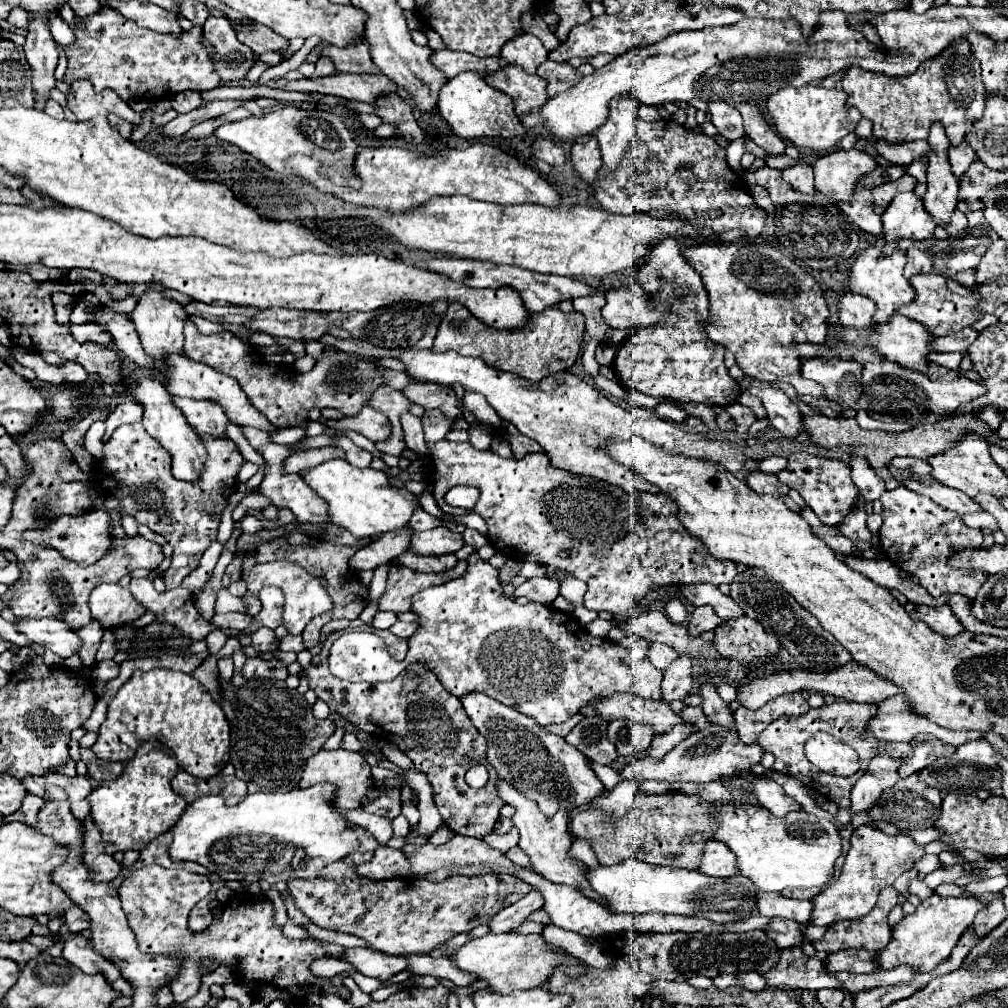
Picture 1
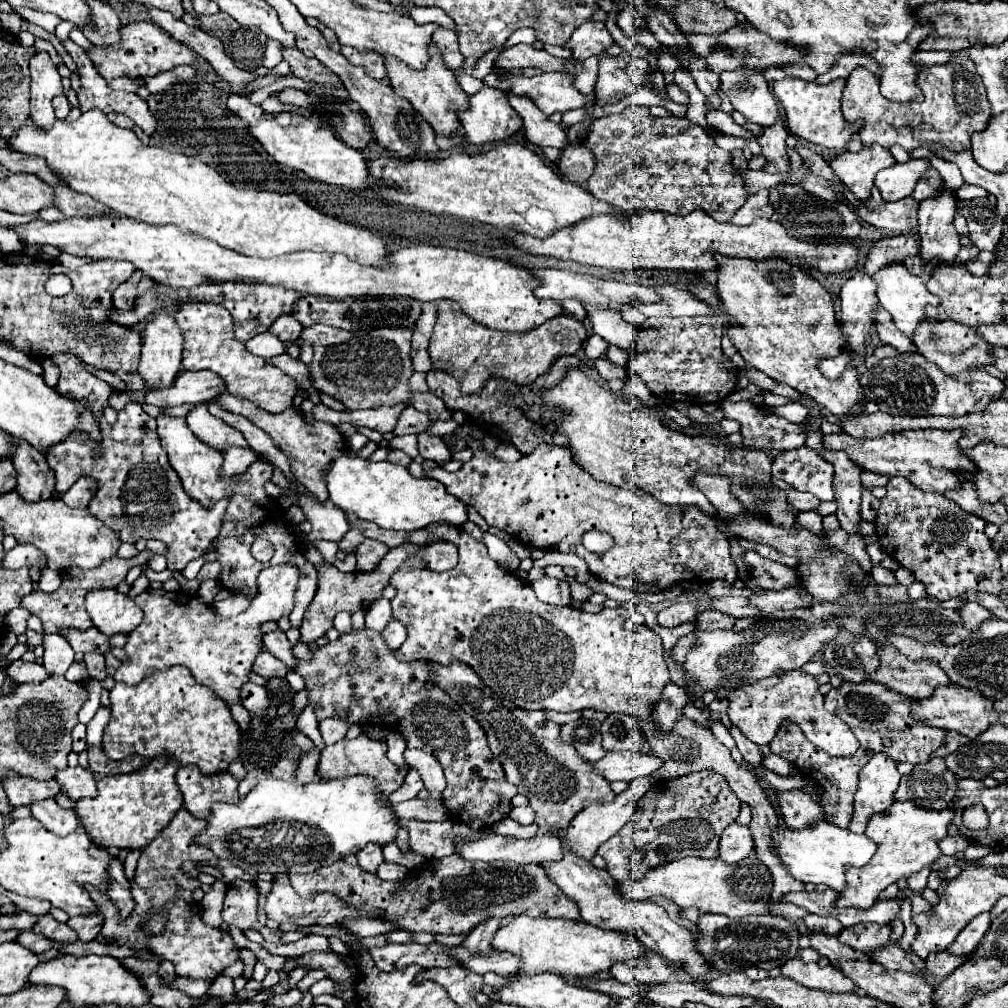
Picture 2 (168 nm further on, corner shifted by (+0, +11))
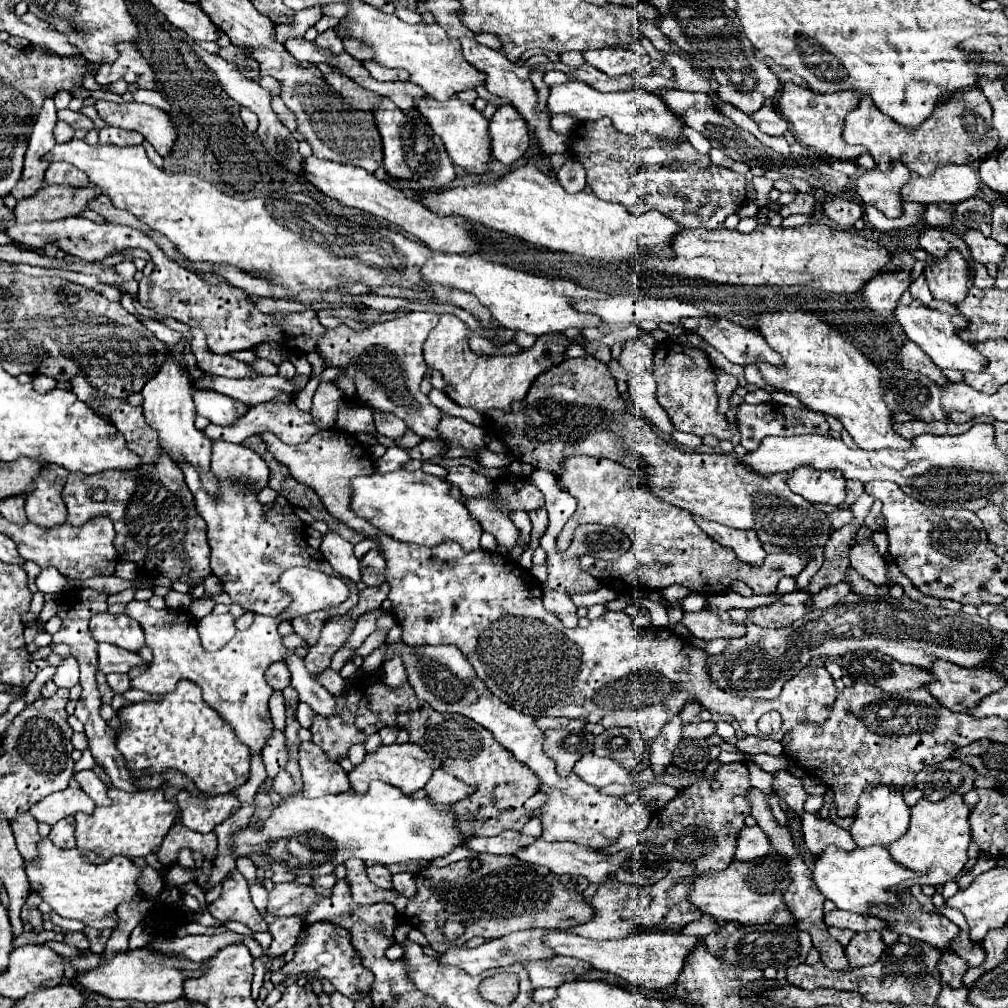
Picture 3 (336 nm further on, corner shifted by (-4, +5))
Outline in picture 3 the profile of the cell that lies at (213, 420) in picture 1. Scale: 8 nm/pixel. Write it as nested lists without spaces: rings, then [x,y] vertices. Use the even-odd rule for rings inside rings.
[[[223,439],[213,441],[211,471],[217,477],[241,477],[259,491],[267,487],[269,479],[265,461],[253,449],[241,443],[227,443]]]

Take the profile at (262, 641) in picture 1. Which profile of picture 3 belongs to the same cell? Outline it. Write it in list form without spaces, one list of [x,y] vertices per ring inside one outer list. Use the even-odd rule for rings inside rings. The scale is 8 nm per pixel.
[[[289,651],[283,661],[291,671],[291,685],[299,693],[299,699],[309,703],[311,709],[321,715],[333,713],[333,695],[311,677],[307,667],[303,665],[303,659]]]

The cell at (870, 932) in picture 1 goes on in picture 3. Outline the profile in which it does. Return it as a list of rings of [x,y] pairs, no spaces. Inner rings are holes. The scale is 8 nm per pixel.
[[[867,931],[867,933],[857,933],[851,943],[845,947],[845,955],[849,959],[849,965],[863,967],[863,965],[873,965],[875,961],[881,959],[885,953],[887,945],[881,939],[879,931]]]

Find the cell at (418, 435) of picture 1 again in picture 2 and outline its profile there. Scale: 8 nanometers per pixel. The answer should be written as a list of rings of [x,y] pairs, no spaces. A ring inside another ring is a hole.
[[[419,433],[419,455],[423,459],[431,459],[435,463],[447,463],[451,461],[451,451],[443,443],[441,437],[433,437],[429,433]]]

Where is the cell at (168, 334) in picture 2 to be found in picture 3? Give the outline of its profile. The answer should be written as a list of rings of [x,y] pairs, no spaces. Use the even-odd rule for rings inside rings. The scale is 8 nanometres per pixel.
[[[167,355],[165,363],[161,365],[159,373],[149,379],[141,391],[145,403],[143,403],[143,413],[145,413],[145,421],[159,433],[159,443],[161,447],[171,455],[173,461],[185,459],[191,465],[197,467],[197,471],[201,473],[201,481],[205,485],[205,489],[209,489],[209,493],[215,495],[217,487],[213,485],[215,477],[209,469],[209,445],[211,439],[203,433],[195,429],[195,405],[193,405],[193,397],[191,397],[191,385],[187,375],[183,373],[181,363],[175,361],[173,355]]]

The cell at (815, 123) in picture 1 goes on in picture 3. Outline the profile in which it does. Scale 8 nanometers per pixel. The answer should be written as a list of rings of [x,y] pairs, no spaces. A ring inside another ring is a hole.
[[[785,83],[779,95],[779,111],[791,123],[793,133],[803,145],[811,147],[817,153],[825,153],[833,159],[855,159],[865,149],[857,145],[847,145],[843,141],[843,121],[845,121],[847,111],[857,105],[859,97],[861,95],[857,95],[857,91],[851,91],[851,89],[837,91],[837,93],[817,93],[809,87]]]

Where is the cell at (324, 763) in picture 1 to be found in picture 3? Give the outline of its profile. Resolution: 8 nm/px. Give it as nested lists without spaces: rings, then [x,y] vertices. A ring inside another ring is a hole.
[[[413,743],[379,745],[377,751],[365,755],[361,765],[355,765],[349,771],[349,781],[351,781],[351,787],[355,793],[365,793],[365,789],[369,787],[369,781],[379,779],[379,781],[385,781],[385,783],[401,789],[405,795],[409,795],[417,789],[423,789],[425,783],[429,781],[433,769],[437,769],[437,767],[441,767],[441,761],[437,761],[435,757],[431,757],[429,753],[425,753],[421,747],[417,747]]]

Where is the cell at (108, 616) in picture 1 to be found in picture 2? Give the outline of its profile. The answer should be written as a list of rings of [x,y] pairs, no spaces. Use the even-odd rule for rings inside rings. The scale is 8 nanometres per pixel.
[[[115,589],[91,591],[85,599],[85,609],[93,625],[107,637],[117,633],[129,635],[129,631],[133,631],[143,619],[143,611],[135,601]]]

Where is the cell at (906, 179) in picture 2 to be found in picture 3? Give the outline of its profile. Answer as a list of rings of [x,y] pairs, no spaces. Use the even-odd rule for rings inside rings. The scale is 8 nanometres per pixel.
[[[937,167],[929,177],[911,179],[901,187],[901,199],[909,203],[961,203],[979,191],[979,175],[971,167]]]

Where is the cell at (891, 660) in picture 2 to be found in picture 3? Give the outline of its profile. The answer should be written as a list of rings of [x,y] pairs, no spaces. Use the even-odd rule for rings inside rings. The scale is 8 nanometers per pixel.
[[[933,659],[933,667],[927,669],[927,673],[931,675],[931,681],[925,683],[923,687],[947,709],[951,711],[963,711],[967,713],[969,709],[977,707],[979,701],[993,693],[993,691],[999,691],[1001,687],[1005,687],[1005,679],[1001,679],[999,675],[995,675],[993,671],[989,669],[975,669],[975,667],[959,667],[959,665],[953,665],[949,661],[943,661],[943,659]]]

